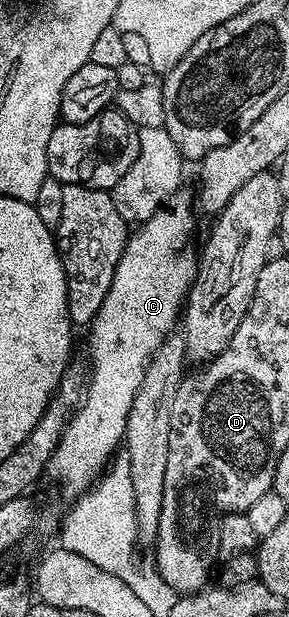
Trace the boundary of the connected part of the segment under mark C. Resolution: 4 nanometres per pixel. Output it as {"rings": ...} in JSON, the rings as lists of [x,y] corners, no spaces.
{"rings":[[[183,193],[176,194],[160,207],[149,221],[138,224],[127,236],[123,256],[121,261],[117,261],[117,269],[113,273],[113,285],[109,285],[109,293],[105,293],[101,309],[89,324],[92,364],[87,390],[82,403],[74,408],[55,453],[62,457],[67,447],[72,447],[75,451],[100,454],[103,464],[92,465],[92,476],[102,475],[104,465],[112,462],[116,452],[111,443],[124,442],[129,409],[133,409],[133,397],[137,397],[137,388],[141,385],[141,377],[145,377],[151,354],[180,322],[187,295],[199,271],[196,252],[187,248],[194,231],[195,215]]]}

